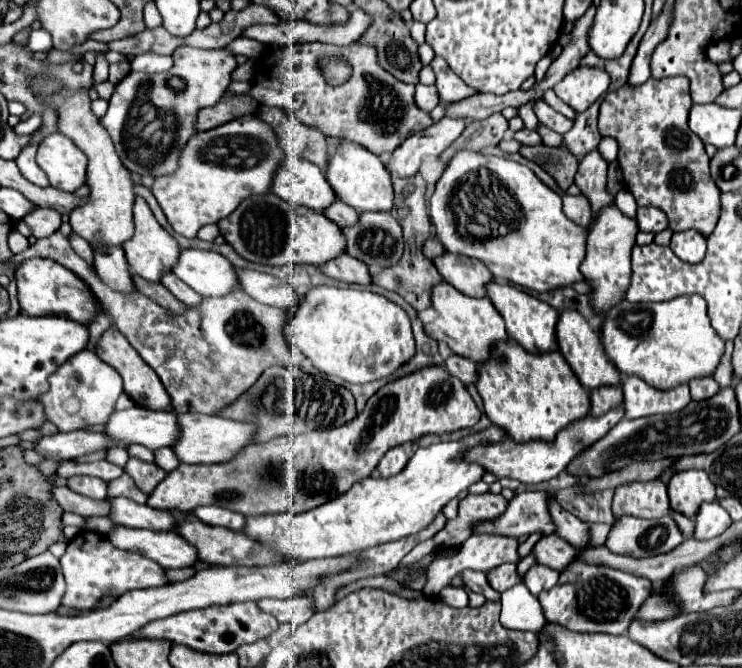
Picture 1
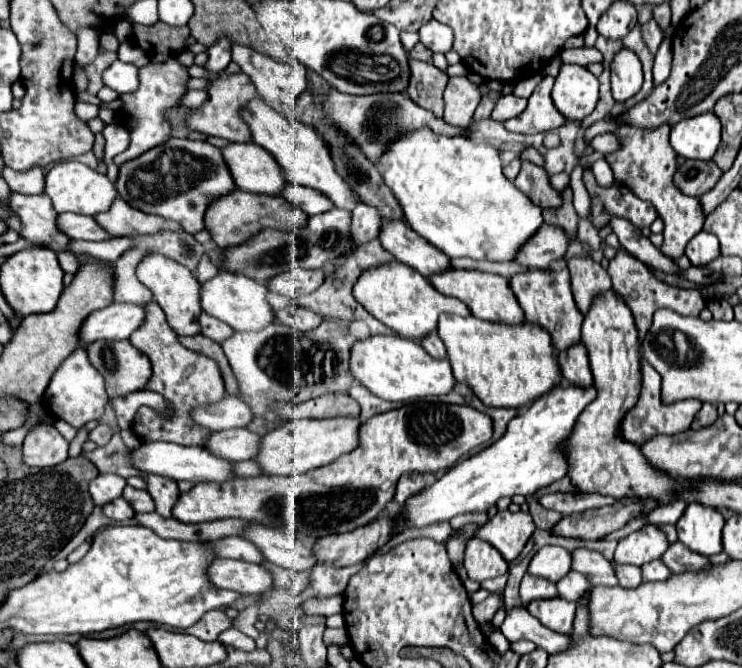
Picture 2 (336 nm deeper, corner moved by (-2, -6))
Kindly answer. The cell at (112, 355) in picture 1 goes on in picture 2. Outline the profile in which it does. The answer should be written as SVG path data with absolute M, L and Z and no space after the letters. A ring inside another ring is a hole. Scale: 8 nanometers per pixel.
M98 340L88 344L86 352L92 366L104 376L110 398L144 390L146 382L150 380L150 360L140 350L136 350L130 340Z

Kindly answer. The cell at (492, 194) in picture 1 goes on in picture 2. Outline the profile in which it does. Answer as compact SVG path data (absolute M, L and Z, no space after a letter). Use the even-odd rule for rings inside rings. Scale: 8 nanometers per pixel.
M424 126L394 138L380 156L378 166L382 168L384 184L394 192L410 228L450 258L468 256L474 260L510 262L514 260L516 250L520 250L520 246L544 222L542 210L504 178L498 150L488 142L472 142L462 136L444 136Z

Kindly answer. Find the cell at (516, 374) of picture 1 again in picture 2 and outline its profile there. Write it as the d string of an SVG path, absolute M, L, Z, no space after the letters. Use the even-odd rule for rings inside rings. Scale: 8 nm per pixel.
M442 314L438 318L438 336L442 338L458 382L466 380L474 394L494 408L522 408L540 398L560 382L560 368L556 364L550 334L538 324L520 322L488 322L476 316Z

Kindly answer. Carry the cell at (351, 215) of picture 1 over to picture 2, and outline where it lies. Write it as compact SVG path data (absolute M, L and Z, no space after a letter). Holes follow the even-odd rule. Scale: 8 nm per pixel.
M286 184L282 190L282 196L298 206L300 210L304 210L308 216L314 214L322 214L330 208L334 208L334 204L330 202L330 198L326 198L322 192L314 190L314 188L306 188L306 186L294 186L294 184Z

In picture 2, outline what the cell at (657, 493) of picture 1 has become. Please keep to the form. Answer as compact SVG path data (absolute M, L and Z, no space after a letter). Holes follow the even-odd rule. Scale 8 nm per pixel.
M646 524L618 542L614 562L642 566L646 562L662 558L666 548L668 548L666 534L658 530L654 524Z

